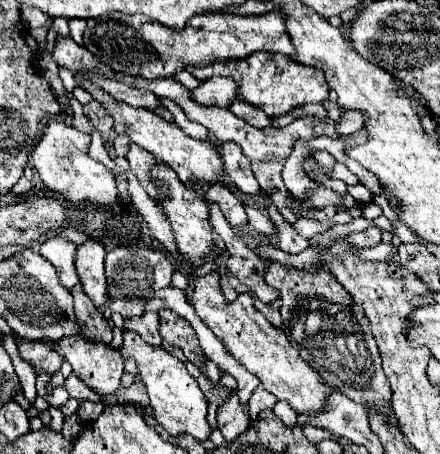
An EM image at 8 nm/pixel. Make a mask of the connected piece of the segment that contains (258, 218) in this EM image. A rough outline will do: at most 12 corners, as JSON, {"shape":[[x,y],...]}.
{"shape":[[246,206],[248,222],[235,228],[237,234],[275,234],[269,216]]}

